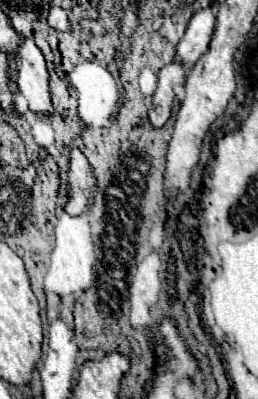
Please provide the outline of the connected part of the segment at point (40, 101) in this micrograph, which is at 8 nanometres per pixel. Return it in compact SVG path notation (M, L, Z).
M25 37L17 49L17 85L21 95L27 99L29 109L35 113L51 115L49 97L49 75L41 49L35 45L33 37Z

